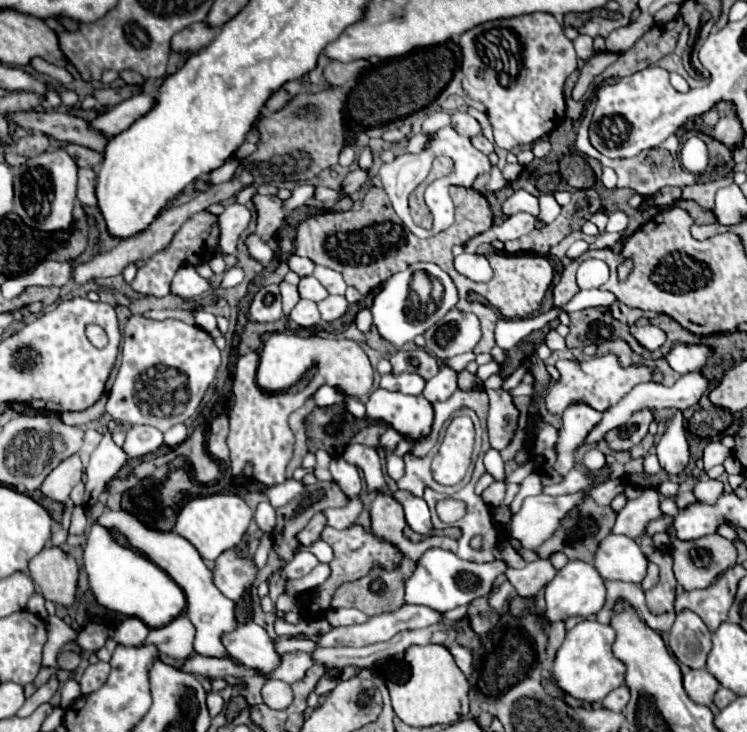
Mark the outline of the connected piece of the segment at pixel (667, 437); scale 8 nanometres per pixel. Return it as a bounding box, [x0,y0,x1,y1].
[656,419,690,475]

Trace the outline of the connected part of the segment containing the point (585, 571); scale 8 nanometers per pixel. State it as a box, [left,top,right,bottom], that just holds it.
[546,561,606,621]

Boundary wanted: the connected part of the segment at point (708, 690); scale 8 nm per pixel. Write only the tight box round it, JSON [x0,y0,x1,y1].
[684,669,720,705]

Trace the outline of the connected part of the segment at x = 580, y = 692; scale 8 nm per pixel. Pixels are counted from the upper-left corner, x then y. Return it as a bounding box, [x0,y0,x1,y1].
[552,619,626,701]

